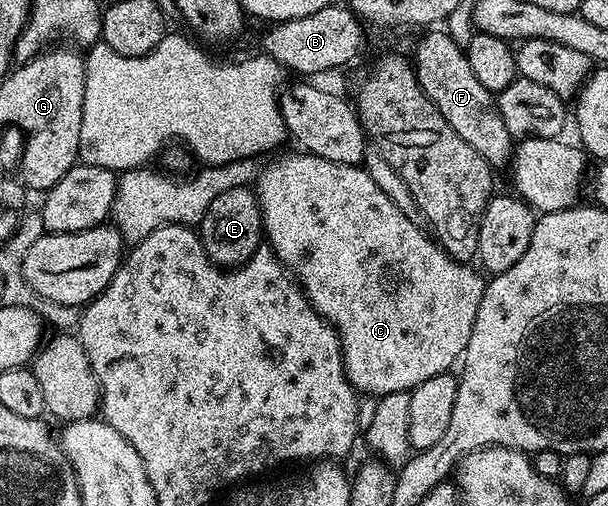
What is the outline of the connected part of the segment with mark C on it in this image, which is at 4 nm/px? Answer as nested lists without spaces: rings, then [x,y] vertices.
[[[305,150],[297,151],[291,156],[280,157],[275,164],[270,164],[267,168],[265,165],[259,171],[256,195],[262,211],[264,240],[278,255],[278,261],[285,266],[286,271],[297,280],[308,302],[338,331],[338,340],[342,344],[342,361],[350,385],[359,394],[377,398],[393,392],[410,392],[416,386],[428,382],[428,378],[436,378],[436,374],[441,372],[450,372],[453,364],[455,367],[461,361],[468,346],[468,338],[472,338],[472,322],[476,322],[476,310],[480,310],[480,298],[484,298],[486,289],[483,273],[469,263],[452,259],[429,235],[426,237],[421,232],[423,229],[419,225],[404,218],[404,214],[396,210],[396,202],[392,202],[392,198],[388,198],[388,194],[384,194],[384,190],[376,186],[376,182],[372,182],[365,167],[328,162],[328,158],[314,156]]]

